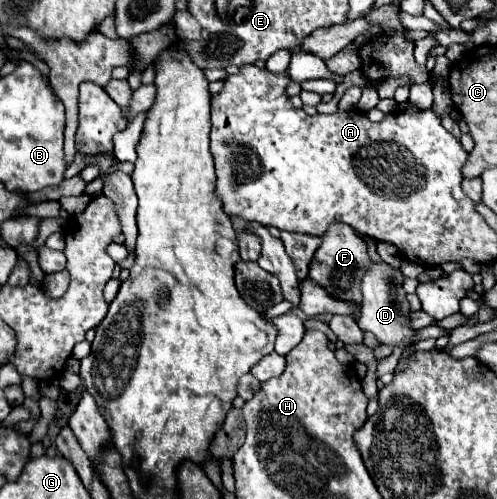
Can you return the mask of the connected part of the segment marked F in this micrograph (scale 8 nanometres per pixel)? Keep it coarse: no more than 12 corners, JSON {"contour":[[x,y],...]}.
{"contour":[[342,222],[330,224],[308,278],[334,298],[360,304],[372,264]]}

